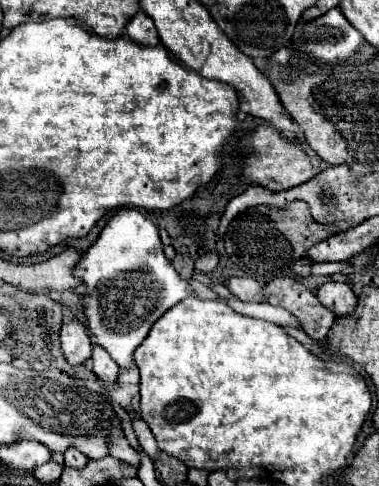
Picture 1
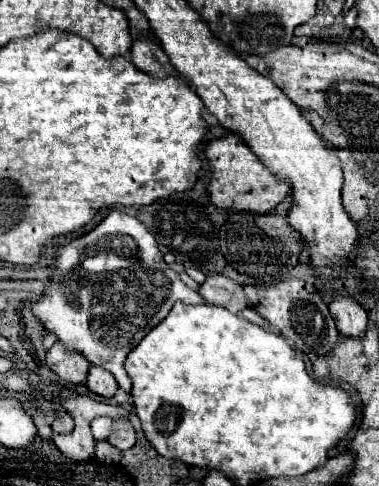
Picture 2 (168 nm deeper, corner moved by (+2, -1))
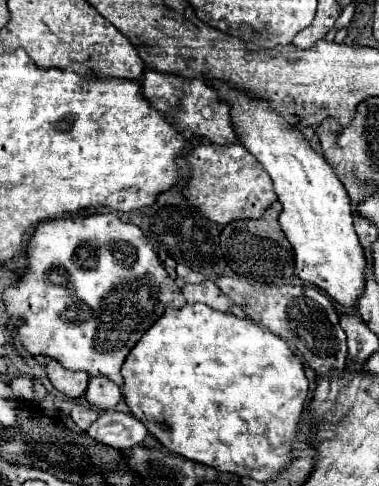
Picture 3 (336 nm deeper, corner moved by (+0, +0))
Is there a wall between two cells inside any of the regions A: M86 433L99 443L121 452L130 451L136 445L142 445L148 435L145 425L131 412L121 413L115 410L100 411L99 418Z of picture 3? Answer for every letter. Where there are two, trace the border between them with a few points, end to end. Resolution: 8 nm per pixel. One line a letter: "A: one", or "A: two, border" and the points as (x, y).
A: one

